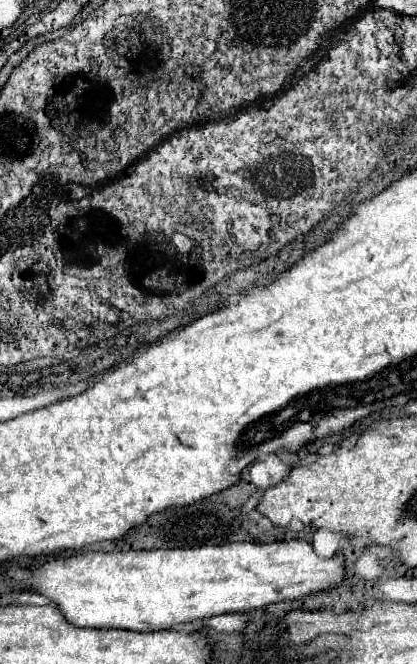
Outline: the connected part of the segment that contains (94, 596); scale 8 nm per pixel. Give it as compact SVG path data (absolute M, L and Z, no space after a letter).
M307 541L283 543L225 543L215 547L187 547L187 549L155 549L155 551L127 551L101 553L89 551L73 557L53 557L41 565L7 565L5 575L23 589L43 595L55 603L63 617L77 627L93 629L129 629L129 631L161 631L169 625L179 625L195 619L207 619L231 611L259 609L287 599L301 599L305 595L335 587L343 581L343 557L317 557Z

